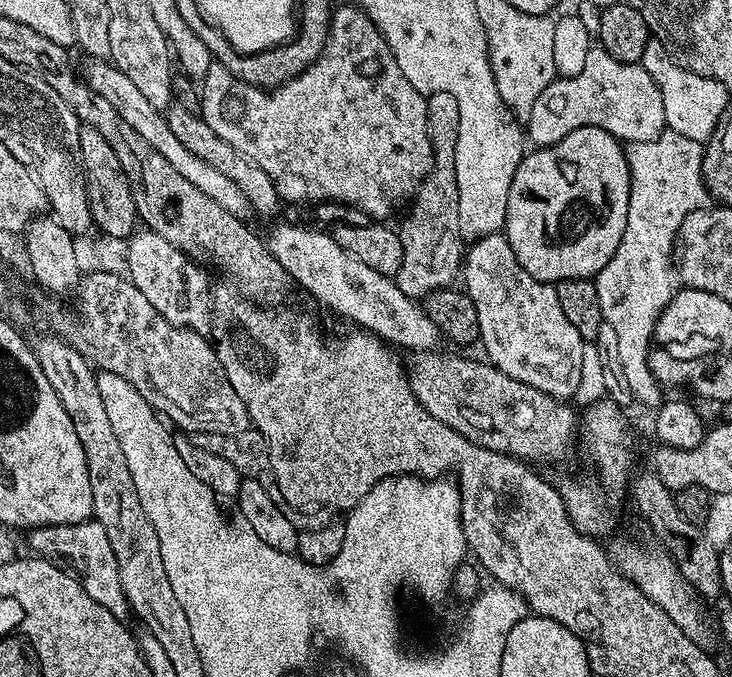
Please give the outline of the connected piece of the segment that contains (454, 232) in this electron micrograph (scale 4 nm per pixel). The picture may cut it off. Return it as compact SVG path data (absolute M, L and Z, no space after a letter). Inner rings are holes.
M433 92L427 97L428 137L432 140L433 162L427 178L410 201L408 217L398 224L402 242L402 266L395 274L402 294L427 298L431 292L451 288L462 272L462 237L459 232L459 194L455 181L454 150L460 137L458 102L449 92Z

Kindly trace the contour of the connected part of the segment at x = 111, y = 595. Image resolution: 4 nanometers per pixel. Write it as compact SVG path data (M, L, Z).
M89 518L77 524L51 524L31 529L27 533L28 544L41 560L49 560L59 564L61 568L72 573L79 580L82 590L94 598L110 614L121 618L129 615L128 598L122 588L118 574L118 558L114 558L114 546L110 546L110 538L106 530L95 518Z

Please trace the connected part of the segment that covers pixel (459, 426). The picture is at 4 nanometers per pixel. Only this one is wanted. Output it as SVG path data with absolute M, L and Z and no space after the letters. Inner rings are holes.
M444 351L413 352L410 356L412 361L406 364L410 390L414 390L420 405L434 414L438 422L450 426L478 448L515 456L517 460L536 466L540 466L543 460L567 458L576 440L576 420L578 424L578 416L572 413L571 403L555 400L550 394L542 394L542 390L534 390L534 386L526 386L526 382L510 378L510 374L502 374L502 370L495 368L487 359L471 360L468 356L455 356Z

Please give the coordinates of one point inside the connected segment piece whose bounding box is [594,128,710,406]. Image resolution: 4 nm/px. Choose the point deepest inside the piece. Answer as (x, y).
(666, 182)

